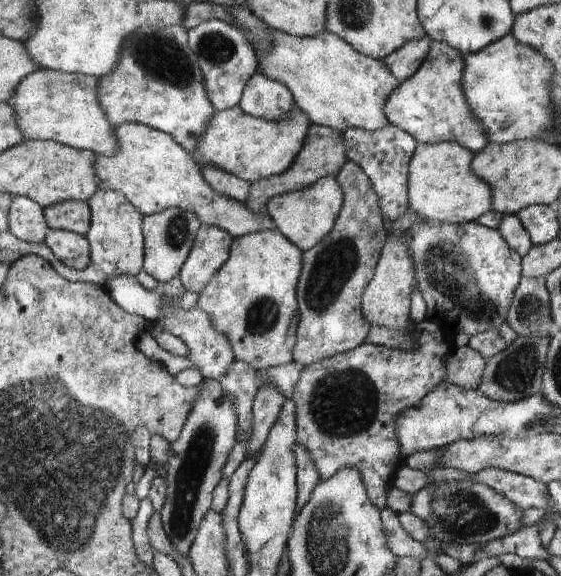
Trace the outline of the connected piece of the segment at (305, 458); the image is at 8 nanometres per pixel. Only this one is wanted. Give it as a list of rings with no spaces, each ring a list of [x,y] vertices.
[[[297,442],[294,446],[294,455],[297,461],[298,504],[295,514],[295,518],[297,518],[299,510],[307,504],[315,486],[320,481],[320,476],[309,452],[303,446],[299,446]]]

